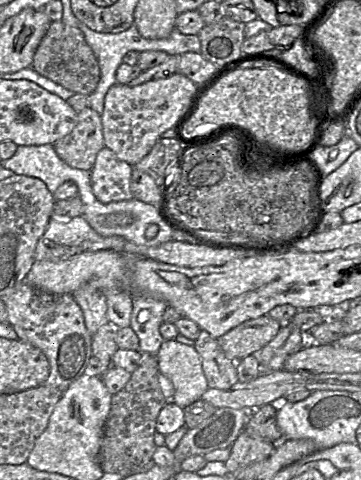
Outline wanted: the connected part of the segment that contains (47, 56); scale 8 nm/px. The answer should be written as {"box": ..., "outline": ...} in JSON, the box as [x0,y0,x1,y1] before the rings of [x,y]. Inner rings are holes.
{"box":[31,20,100,97],"outline":[[[62,20],[51,22],[35,52],[31,67],[43,77],[86,97],[95,91],[100,80],[98,60],[84,34]]]}

